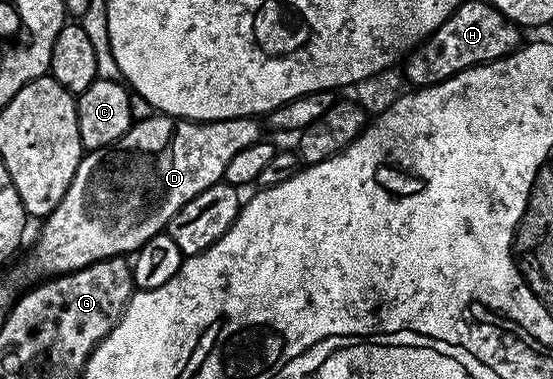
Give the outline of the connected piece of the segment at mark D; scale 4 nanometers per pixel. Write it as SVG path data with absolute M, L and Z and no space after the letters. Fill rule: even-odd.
M154 113L151 118L134 121L129 131L115 144L107 148L90 150L82 157L79 168L55 212L48 214L40 223L41 235L33 246L33 259L21 266L21 278L25 284L36 284L59 274L82 270L108 258L132 255L147 240L162 233L179 208L199 192L207 192L215 183L222 181L227 164L243 148L262 141L261 126L256 117L228 118L214 122L192 122L186 118L172 118Z

